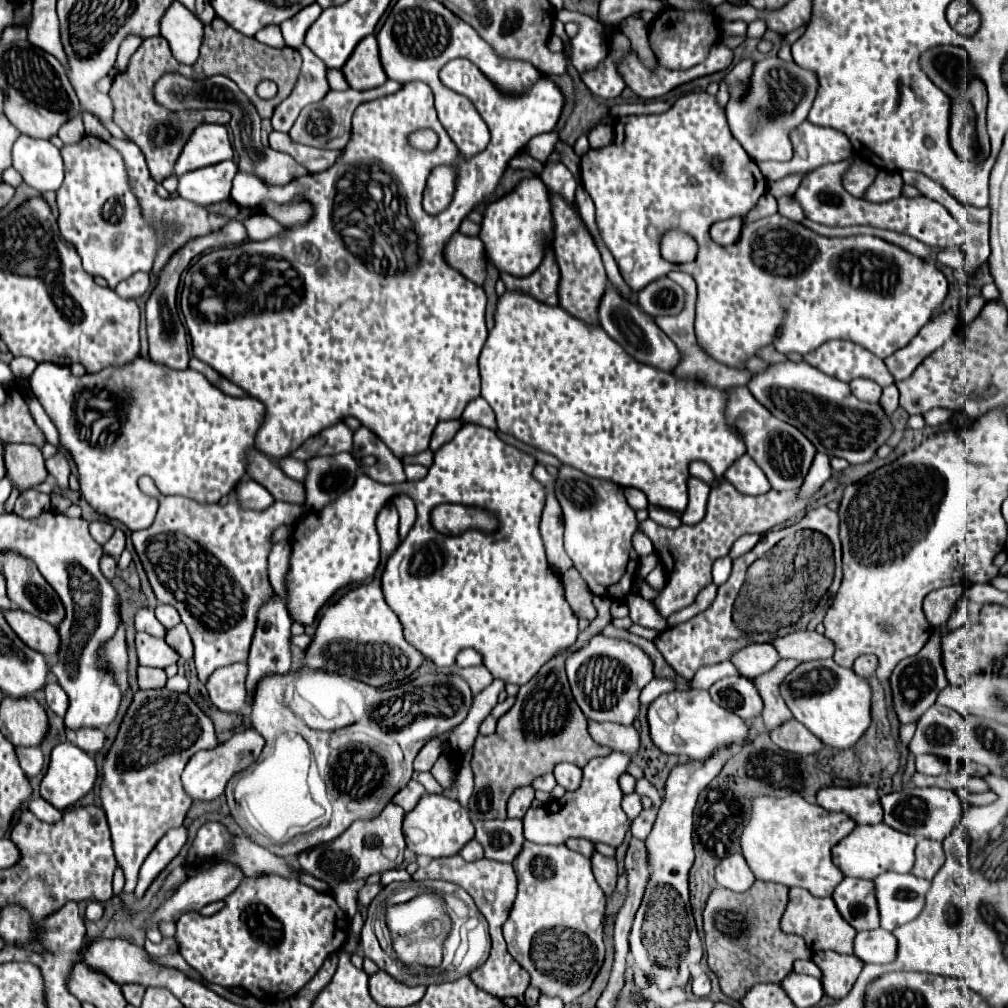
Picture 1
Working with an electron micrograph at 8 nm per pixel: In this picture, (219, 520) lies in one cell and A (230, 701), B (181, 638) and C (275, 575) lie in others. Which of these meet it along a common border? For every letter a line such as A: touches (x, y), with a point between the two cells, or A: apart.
A: touches (224, 665)
B: touches (190, 638)
C: touches (267, 571)

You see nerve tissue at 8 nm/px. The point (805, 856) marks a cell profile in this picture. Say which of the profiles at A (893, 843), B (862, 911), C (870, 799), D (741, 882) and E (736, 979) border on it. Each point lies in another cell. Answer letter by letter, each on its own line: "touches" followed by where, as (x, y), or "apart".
A: touches (832, 848)
B: touches (836, 886)
C: touches (836, 812)
D: touches (748, 865)
E: touches (774, 881)

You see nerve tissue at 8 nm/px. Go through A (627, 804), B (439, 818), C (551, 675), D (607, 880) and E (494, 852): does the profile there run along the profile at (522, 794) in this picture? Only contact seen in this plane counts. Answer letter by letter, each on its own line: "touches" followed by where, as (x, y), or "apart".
A: apart
B: apart
C: touches (510, 796)
D: apart
E: touches (514, 818)

